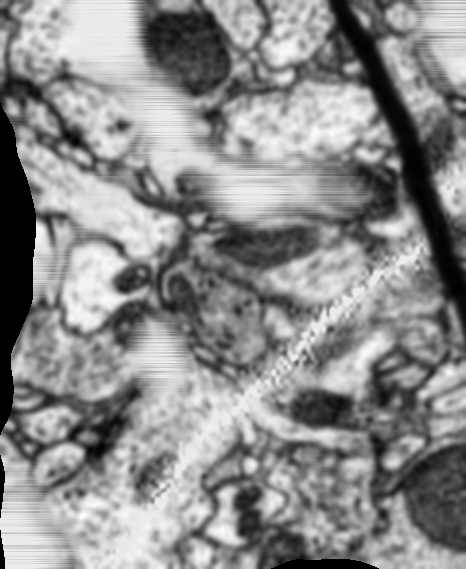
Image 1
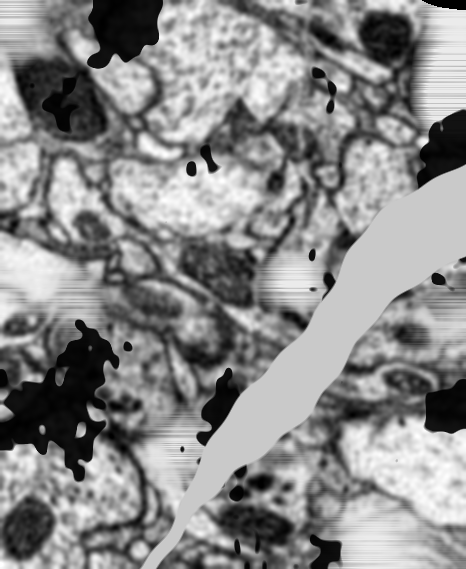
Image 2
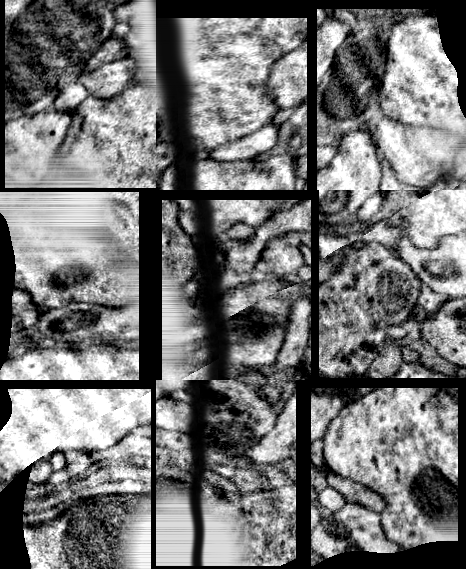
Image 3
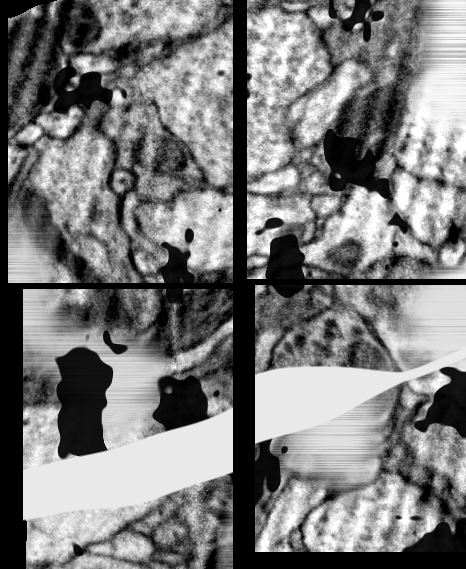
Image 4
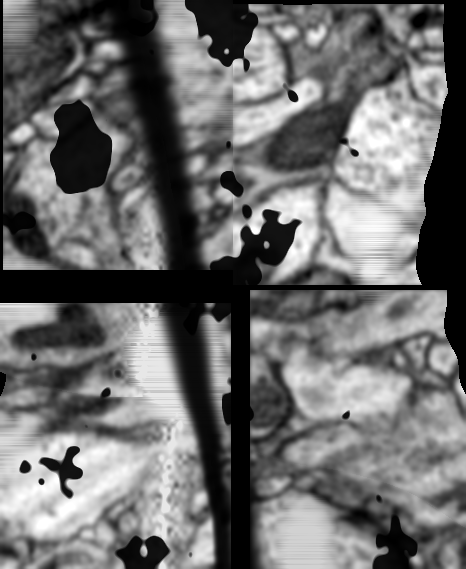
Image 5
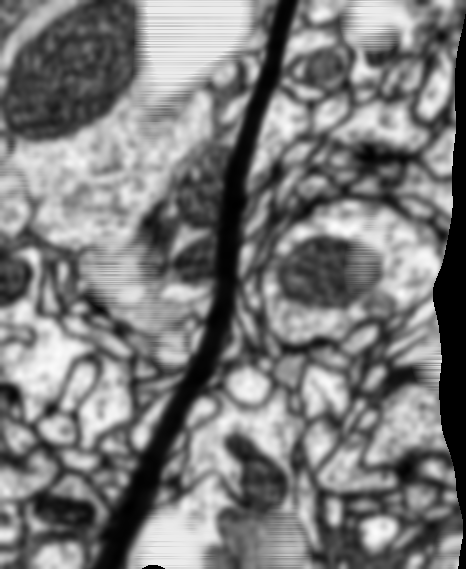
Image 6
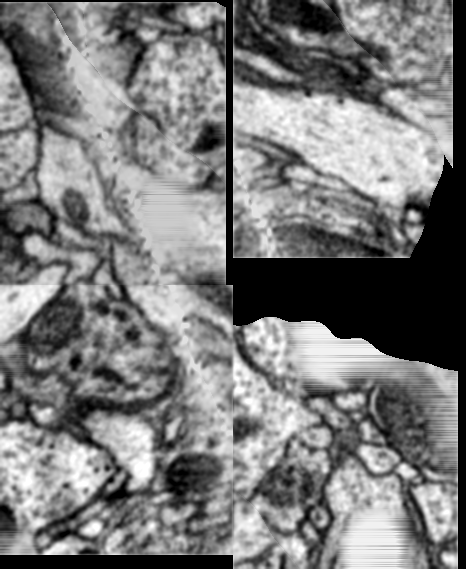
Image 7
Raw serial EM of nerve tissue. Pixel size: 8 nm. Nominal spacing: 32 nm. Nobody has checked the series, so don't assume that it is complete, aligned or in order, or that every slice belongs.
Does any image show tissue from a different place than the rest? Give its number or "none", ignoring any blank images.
6

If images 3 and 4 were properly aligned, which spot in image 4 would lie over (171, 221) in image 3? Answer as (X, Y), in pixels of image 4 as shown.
(123, 254)

